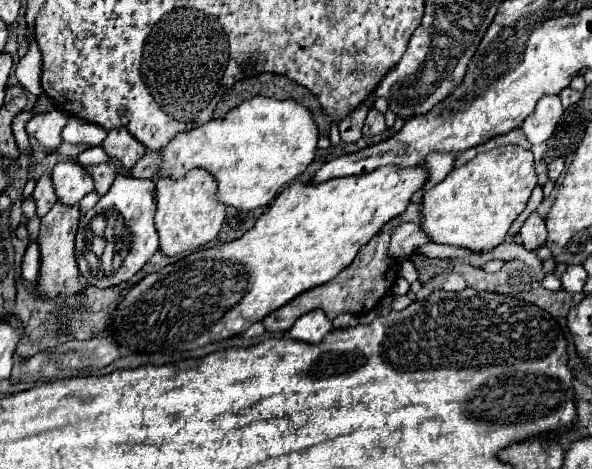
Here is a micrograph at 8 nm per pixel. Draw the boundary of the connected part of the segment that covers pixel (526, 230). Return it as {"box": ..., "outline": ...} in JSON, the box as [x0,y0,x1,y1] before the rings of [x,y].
{"box":[520,212,546,250],"outline":[[[532,212],[520,228],[520,238],[522,238],[522,244],[528,250],[534,250],[534,248],[542,246],[544,240],[546,240],[546,218]]]}

